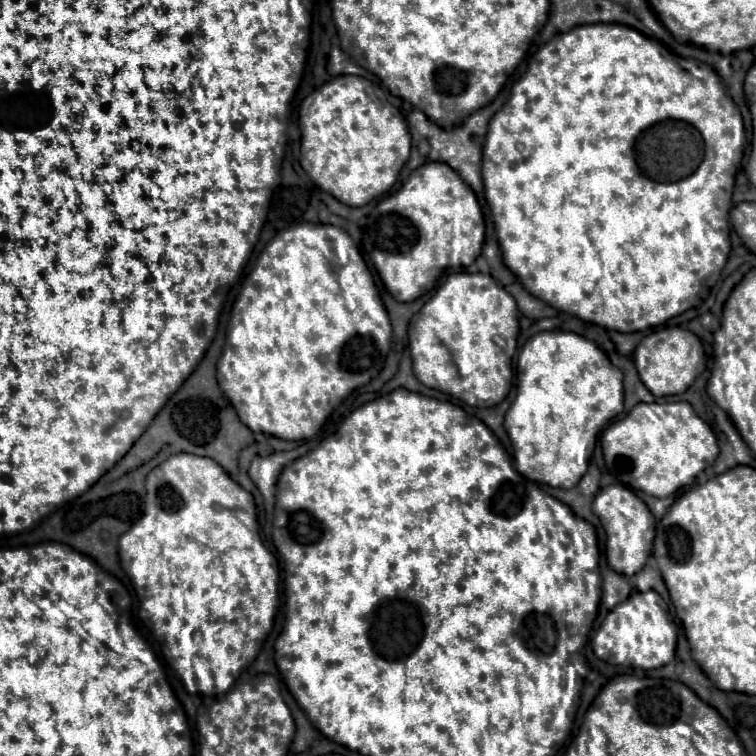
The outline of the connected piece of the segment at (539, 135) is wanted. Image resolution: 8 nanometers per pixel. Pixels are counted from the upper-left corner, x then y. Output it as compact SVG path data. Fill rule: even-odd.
M619 23L579 25L567 33L555 35L533 55L533 63L529 63L527 73L515 83L509 101L489 121L483 149L481 177L505 265L523 281L531 295L551 307L621 333L659 327L667 319L695 307L695 301L705 291L705 279L713 271L721 271L725 267L731 252L729 211L733 205L731 195L735 175L745 145L743 119L715 70L707 65L688 65L688 62L694 61L679 57L667 49L657 39Z

